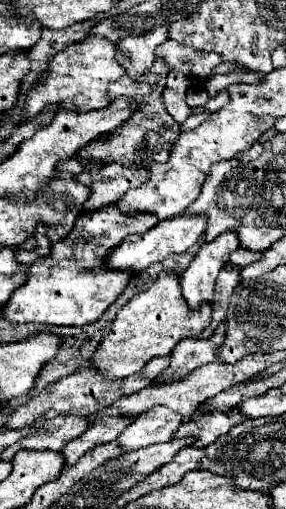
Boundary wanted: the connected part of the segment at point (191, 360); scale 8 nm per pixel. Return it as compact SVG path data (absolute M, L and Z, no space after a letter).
M223 321L215 327L209 339L195 339L195 337L183 339L183 343L179 343L171 353L171 365L167 369L167 375L171 375L171 379L159 379L159 383L177 381L181 377L187 377L193 369L215 361L217 349L223 343L225 333L227 333L227 323Z

